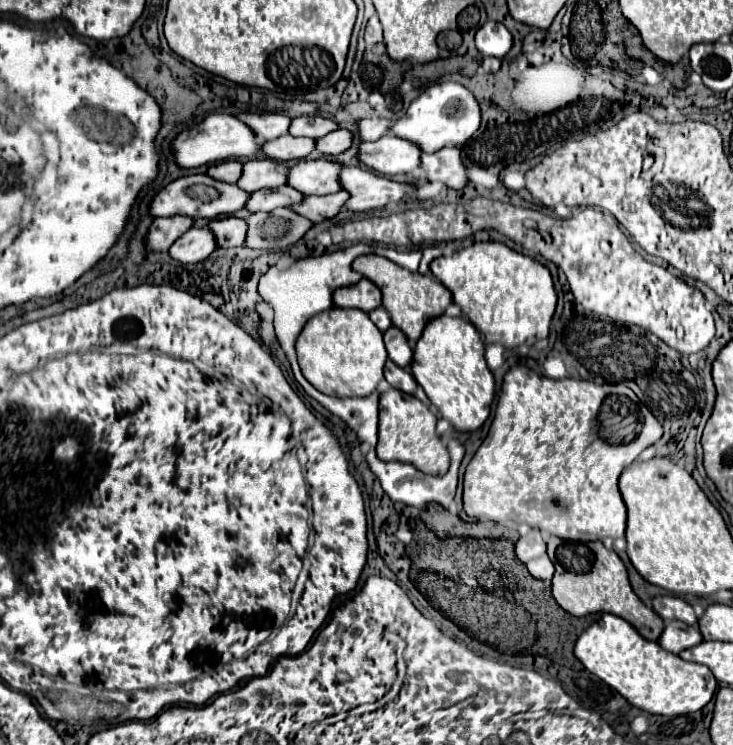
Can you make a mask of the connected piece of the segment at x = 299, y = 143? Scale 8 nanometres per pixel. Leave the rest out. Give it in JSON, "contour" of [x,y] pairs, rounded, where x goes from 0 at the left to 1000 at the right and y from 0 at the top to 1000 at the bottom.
{"contour":[[[381,183],[375,188],[356,193],[356,207],[372,215],[413,215],[430,199],[427,185],[400,185],[400,183]]]}

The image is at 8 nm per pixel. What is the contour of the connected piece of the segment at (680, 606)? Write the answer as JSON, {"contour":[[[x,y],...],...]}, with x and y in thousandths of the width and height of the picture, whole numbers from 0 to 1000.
{"contour":[[[896,800],[891,805],[891,819],[907,832],[929,832],[929,835],[937,835],[940,840],[948,840],[951,838],[951,827],[948,827],[948,819],[932,808],[929,803],[918,803],[918,800]]]}

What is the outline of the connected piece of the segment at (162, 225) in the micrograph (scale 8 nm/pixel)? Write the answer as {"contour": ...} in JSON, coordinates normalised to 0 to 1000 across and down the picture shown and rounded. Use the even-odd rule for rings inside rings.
{"contour":[[[231,290],[231,293],[211,293],[203,311],[198,314],[198,336],[201,338],[228,338],[231,330],[255,309],[261,306],[263,293],[250,290]]]}

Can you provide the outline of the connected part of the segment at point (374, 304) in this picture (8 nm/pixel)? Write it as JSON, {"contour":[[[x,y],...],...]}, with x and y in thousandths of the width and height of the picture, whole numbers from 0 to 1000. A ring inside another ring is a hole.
{"contour":[[[492,373],[482,384],[457,389],[454,408],[462,413],[490,413],[495,419],[506,419],[520,411],[520,389],[506,376]]]}

